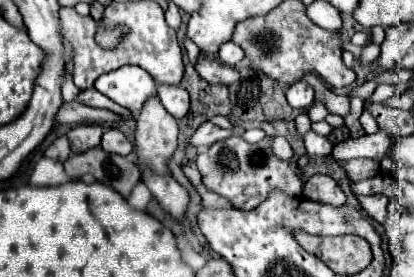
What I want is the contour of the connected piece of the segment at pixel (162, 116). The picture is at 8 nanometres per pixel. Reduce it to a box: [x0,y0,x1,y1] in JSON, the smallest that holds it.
[136,96,178,174]

